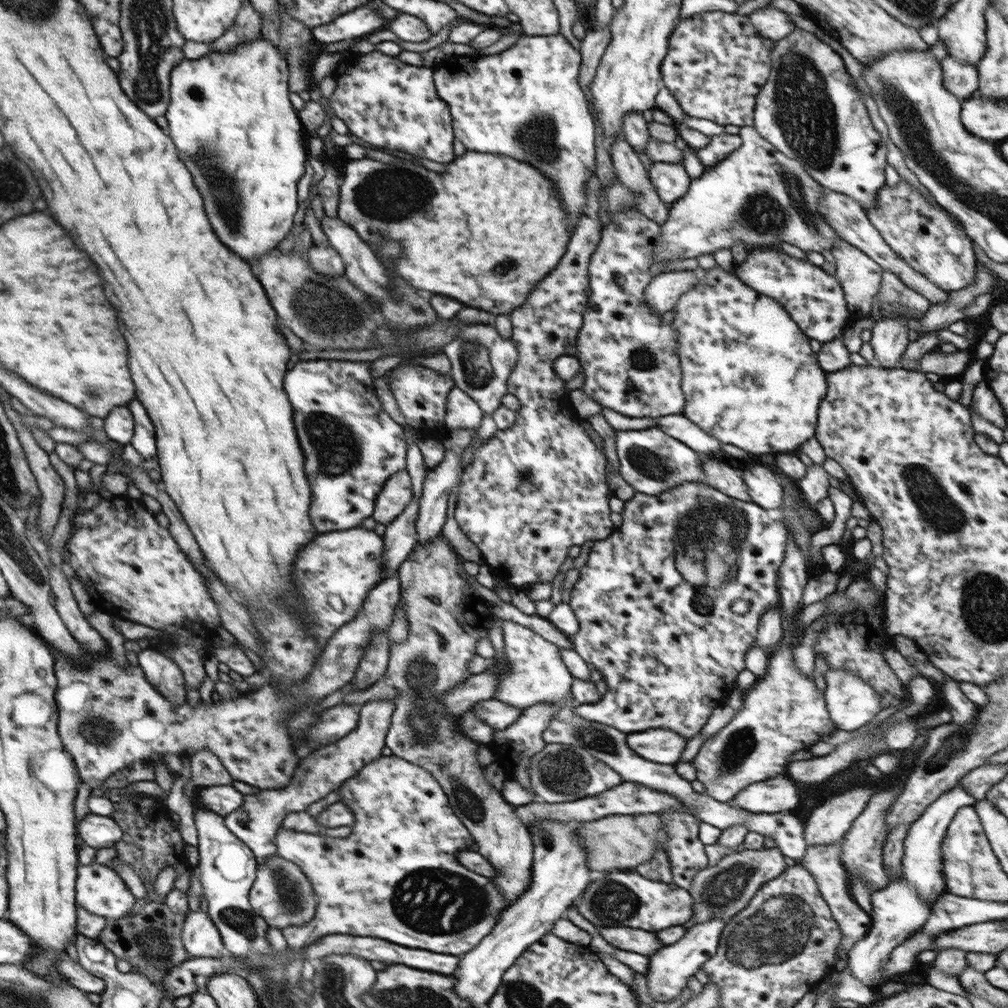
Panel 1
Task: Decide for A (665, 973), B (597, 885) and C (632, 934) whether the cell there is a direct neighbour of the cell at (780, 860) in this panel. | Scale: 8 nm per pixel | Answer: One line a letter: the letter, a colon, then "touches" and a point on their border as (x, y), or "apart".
A: touches (711, 919)
B: touches (692, 904)
C: apart

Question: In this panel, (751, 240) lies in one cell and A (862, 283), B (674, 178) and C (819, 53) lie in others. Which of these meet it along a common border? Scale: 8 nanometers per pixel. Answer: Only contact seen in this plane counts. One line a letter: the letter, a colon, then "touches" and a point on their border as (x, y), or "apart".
A: touches (833, 243)
B: touches (682, 195)
C: touches (789, 157)

